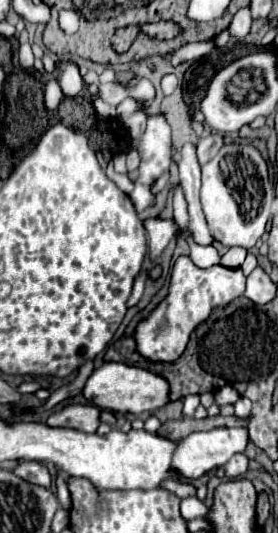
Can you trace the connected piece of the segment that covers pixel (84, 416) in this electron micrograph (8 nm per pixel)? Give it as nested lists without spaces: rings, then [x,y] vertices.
[[[70,404],[64,406],[60,412],[54,412],[46,424],[52,428],[74,428],[80,432],[96,432],[100,420],[98,420],[100,408],[90,404]]]

